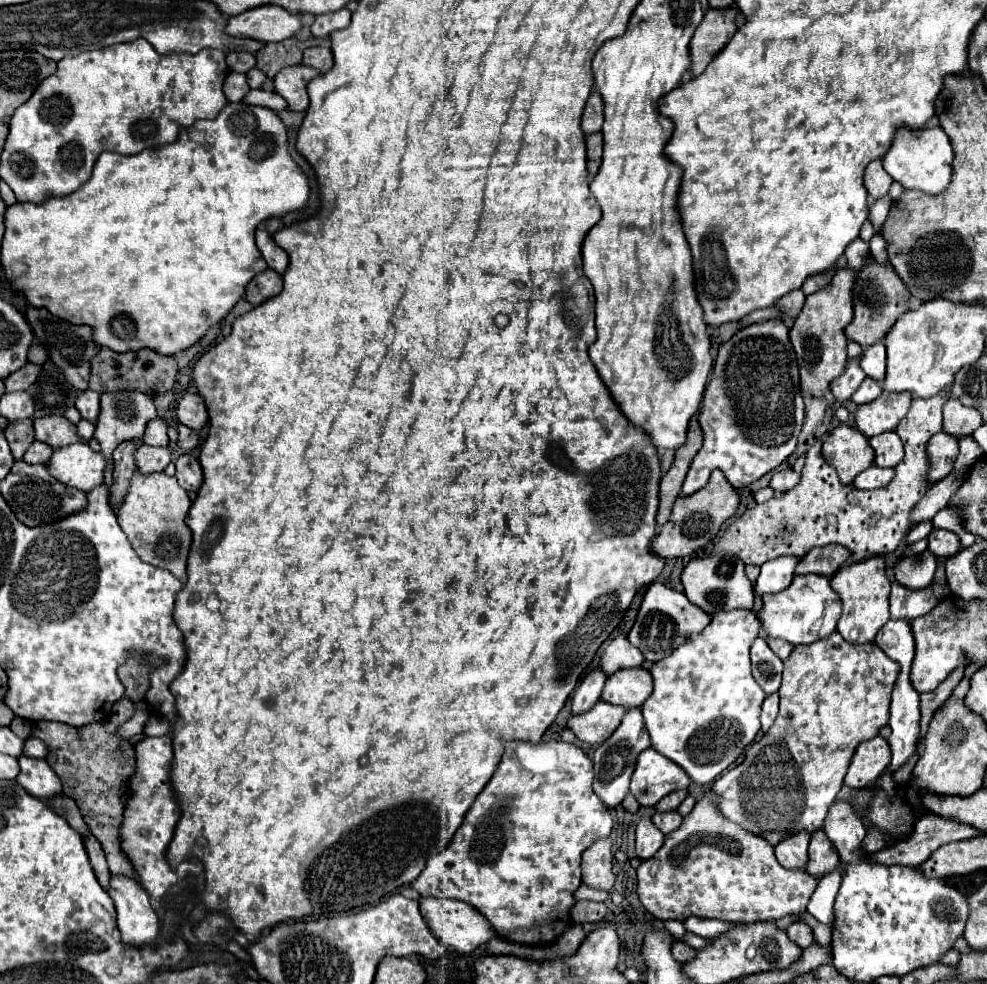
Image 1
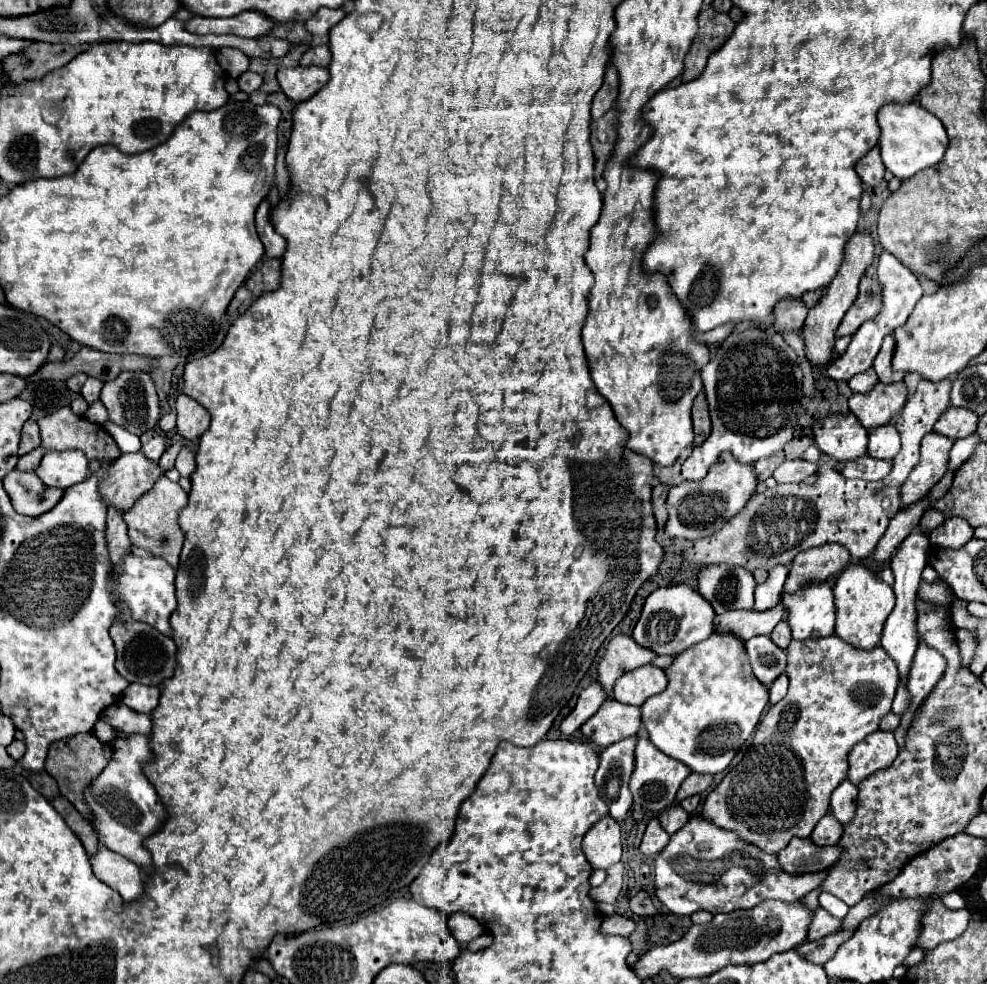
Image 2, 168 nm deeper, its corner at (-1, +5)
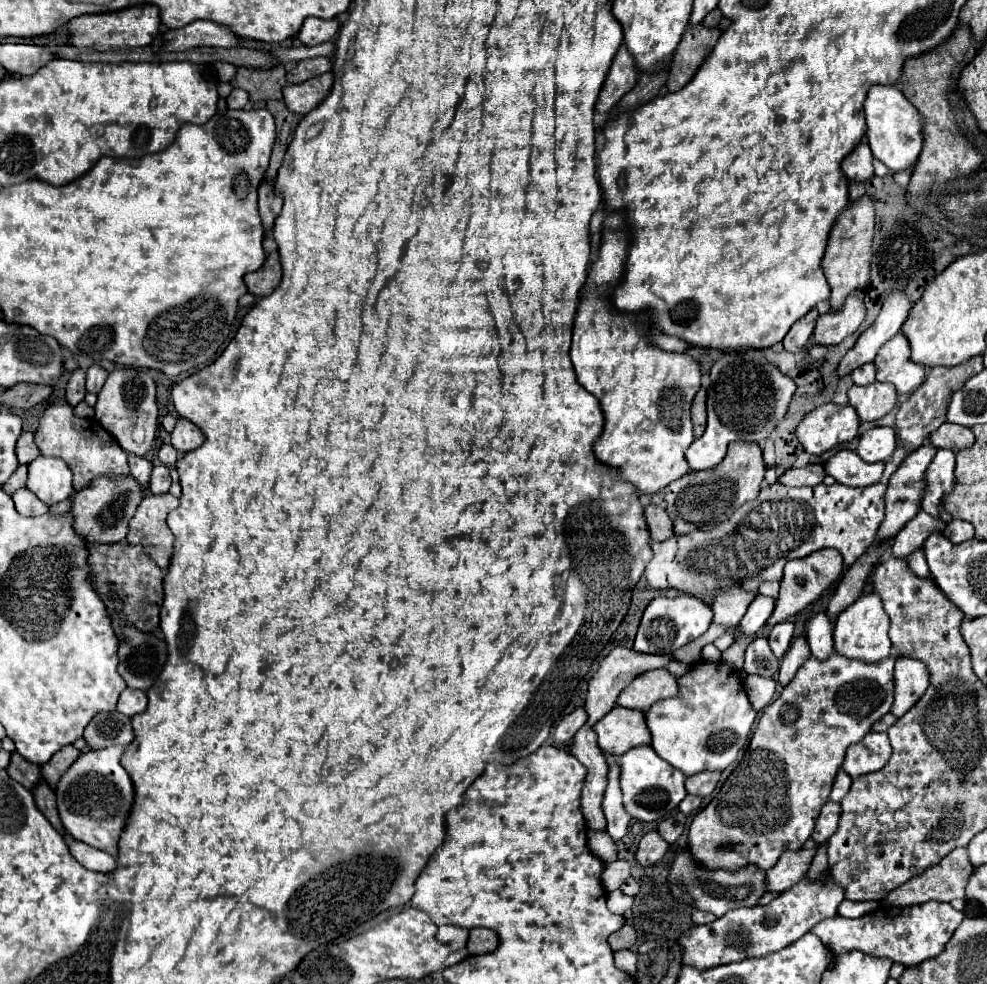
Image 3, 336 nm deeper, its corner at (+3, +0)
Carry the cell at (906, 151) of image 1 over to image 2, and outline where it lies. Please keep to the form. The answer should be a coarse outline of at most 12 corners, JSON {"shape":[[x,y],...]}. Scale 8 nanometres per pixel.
{"shape":[[917,101],[877,115],[883,163],[899,179],[937,165],[943,123]]}

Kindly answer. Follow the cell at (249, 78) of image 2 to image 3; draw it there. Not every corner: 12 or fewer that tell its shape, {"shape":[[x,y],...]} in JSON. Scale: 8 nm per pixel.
{"shape":[[233,88],[227,96],[229,108],[245,108],[249,94]]}

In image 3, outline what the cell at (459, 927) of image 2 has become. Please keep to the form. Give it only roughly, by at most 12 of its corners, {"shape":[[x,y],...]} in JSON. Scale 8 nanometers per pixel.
{"shape":[[461,926],[439,928],[437,938],[451,950],[467,944],[469,930]]}

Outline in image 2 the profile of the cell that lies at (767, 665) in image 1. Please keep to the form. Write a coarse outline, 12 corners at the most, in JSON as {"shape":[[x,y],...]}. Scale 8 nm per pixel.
{"shape":[[767,635],[745,643],[751,669],[763,685],[785,671],[785,651]]}

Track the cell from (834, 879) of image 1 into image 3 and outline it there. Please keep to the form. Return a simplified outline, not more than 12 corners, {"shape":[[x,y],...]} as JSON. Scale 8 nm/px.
{"shape":[[843,900],[837,914],[861,918],[873,912],[879,902]]}

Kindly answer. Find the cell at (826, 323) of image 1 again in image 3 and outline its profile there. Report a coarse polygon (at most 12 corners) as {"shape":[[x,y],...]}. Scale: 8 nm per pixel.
{"shape":[[851,202],[823,258],[831,310],[869,282],[875,210]]}

